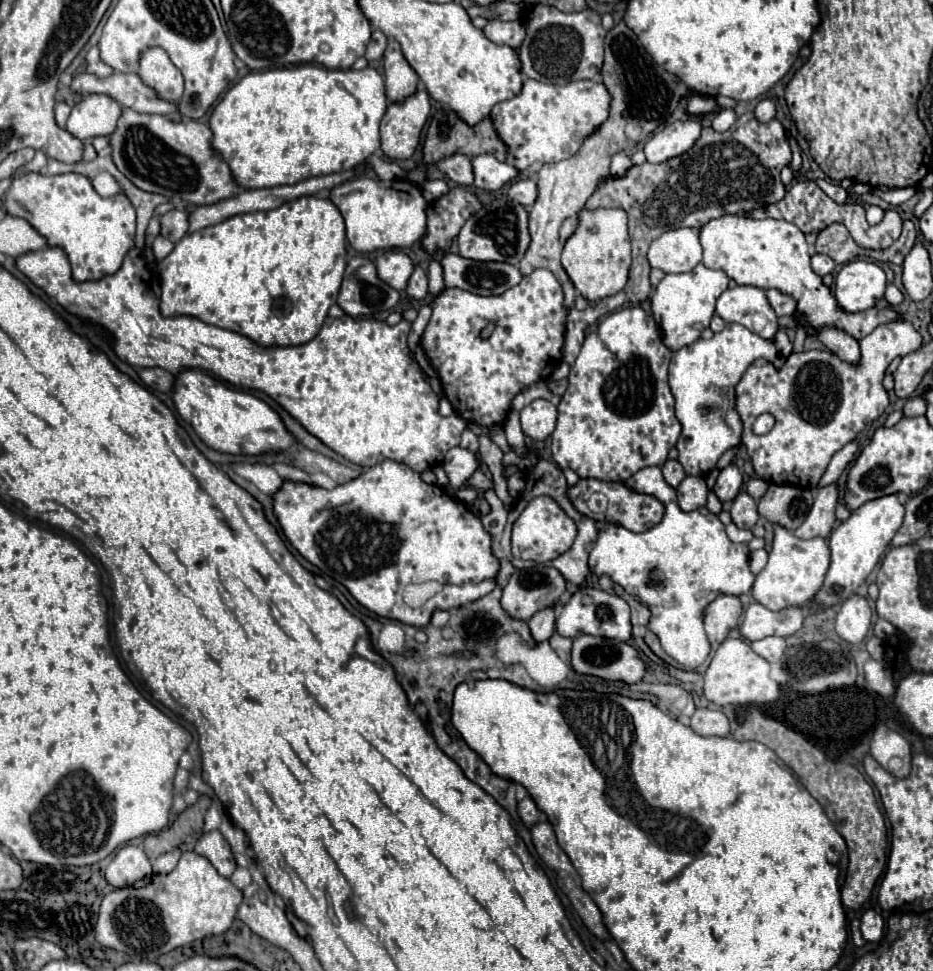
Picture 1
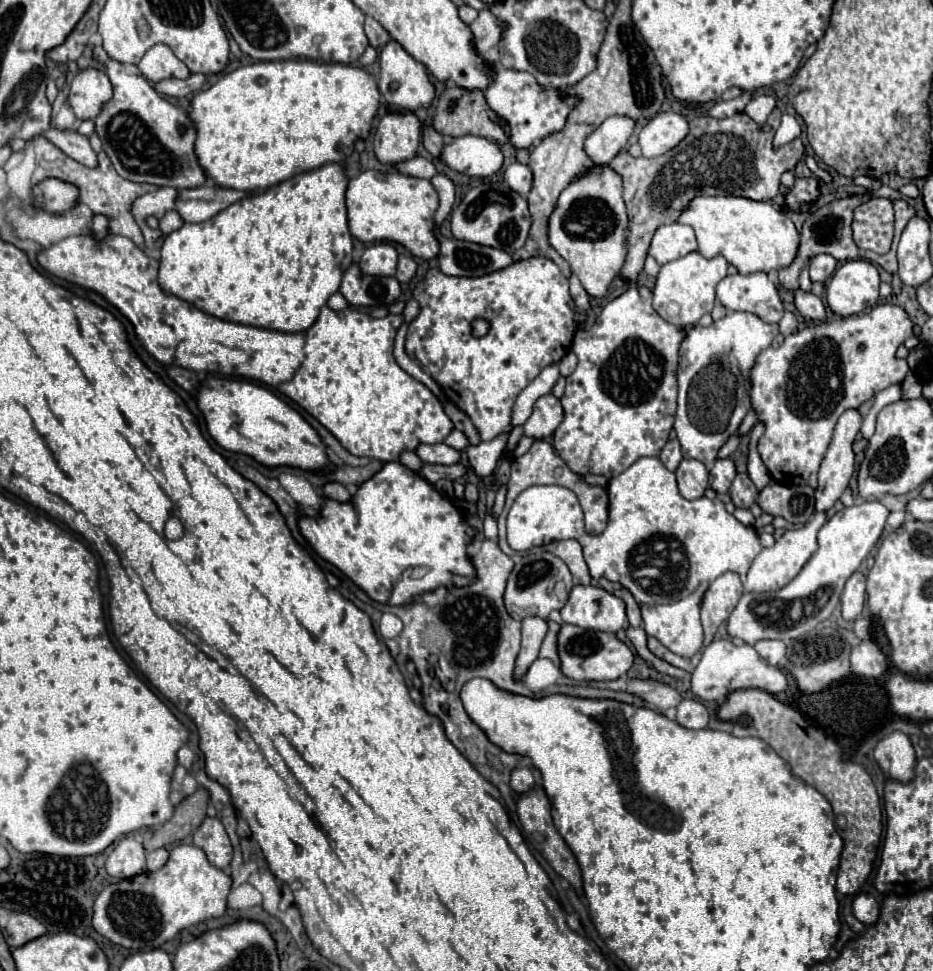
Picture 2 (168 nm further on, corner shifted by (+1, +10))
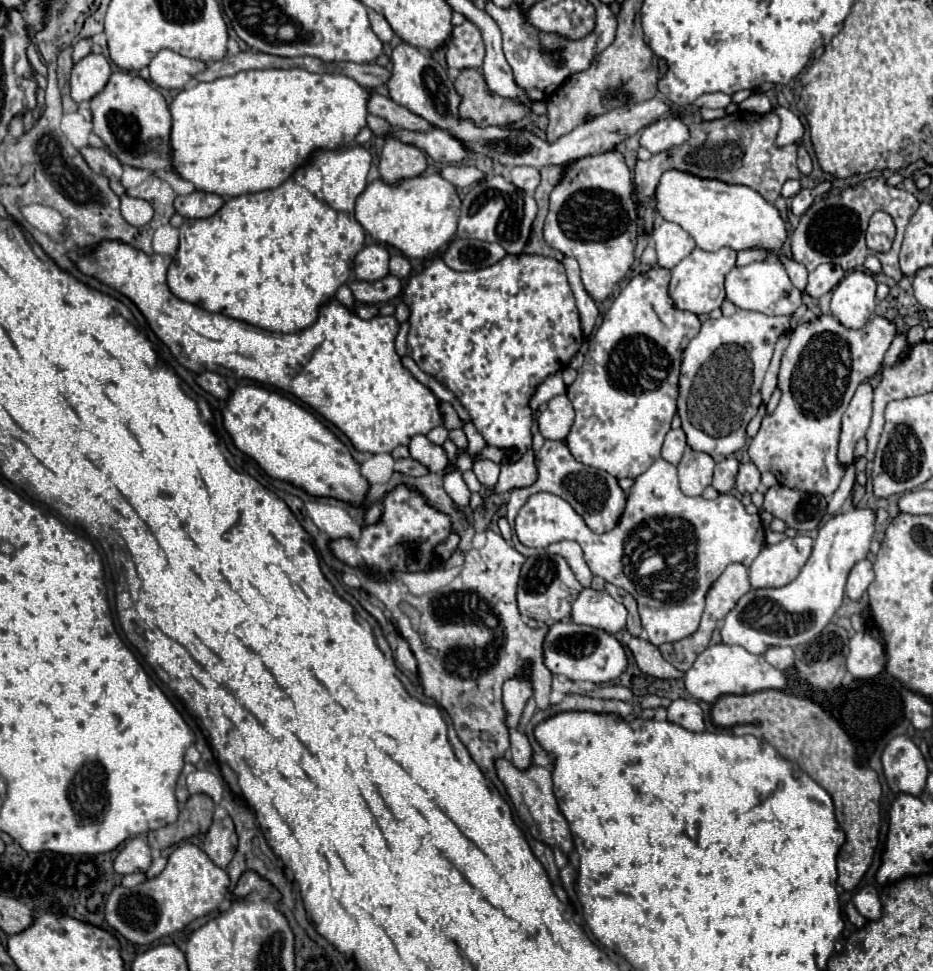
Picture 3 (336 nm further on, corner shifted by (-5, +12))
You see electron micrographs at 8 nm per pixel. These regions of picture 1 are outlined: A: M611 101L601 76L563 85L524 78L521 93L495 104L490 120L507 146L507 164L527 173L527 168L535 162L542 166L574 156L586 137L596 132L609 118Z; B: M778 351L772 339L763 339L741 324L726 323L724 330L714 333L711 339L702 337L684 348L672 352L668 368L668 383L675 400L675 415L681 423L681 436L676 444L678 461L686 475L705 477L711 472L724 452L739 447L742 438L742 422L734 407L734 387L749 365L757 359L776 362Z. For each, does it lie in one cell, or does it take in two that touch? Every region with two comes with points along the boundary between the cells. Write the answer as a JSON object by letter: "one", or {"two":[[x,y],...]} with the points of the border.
{"A":"one","B":"one"}

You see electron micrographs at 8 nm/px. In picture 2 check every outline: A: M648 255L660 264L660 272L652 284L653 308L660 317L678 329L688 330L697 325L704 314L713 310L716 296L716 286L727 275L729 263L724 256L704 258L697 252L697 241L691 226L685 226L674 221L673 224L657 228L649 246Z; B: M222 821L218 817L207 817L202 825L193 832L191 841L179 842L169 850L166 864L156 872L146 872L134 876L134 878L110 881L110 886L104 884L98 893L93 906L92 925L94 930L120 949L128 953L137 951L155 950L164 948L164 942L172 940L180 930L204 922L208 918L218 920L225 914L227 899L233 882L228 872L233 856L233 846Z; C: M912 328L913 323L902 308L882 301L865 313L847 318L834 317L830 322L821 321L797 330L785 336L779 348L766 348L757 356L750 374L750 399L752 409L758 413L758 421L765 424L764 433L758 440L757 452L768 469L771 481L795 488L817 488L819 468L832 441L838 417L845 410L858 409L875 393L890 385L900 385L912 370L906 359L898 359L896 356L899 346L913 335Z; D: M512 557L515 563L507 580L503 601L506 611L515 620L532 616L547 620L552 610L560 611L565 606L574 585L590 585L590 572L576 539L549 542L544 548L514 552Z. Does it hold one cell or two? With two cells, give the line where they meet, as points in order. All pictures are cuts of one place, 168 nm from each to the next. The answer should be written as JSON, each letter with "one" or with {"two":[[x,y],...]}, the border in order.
{"A":{"two":[[696,251],[690,251],[682,257],[663,263],[660,266]]},"B":{"two":[[190,841],[203,852],[211,863],[227,870]]},"C":"one","D":{"two":[[543,548],[562,560],[575,584]]}}

